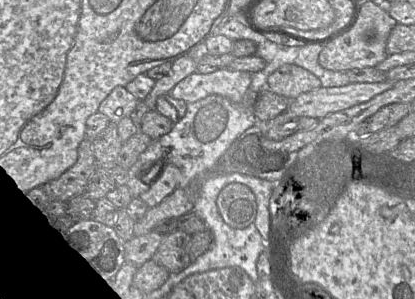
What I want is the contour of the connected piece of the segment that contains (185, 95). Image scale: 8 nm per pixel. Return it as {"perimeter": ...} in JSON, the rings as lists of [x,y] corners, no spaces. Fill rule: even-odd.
{"perimeter":[[[219,68],[207,74],[196,71],[177,83],[169,93],[186,103],[209,95],[221,95],[232,102],[241,103],[250,84],[250,72]]]}

